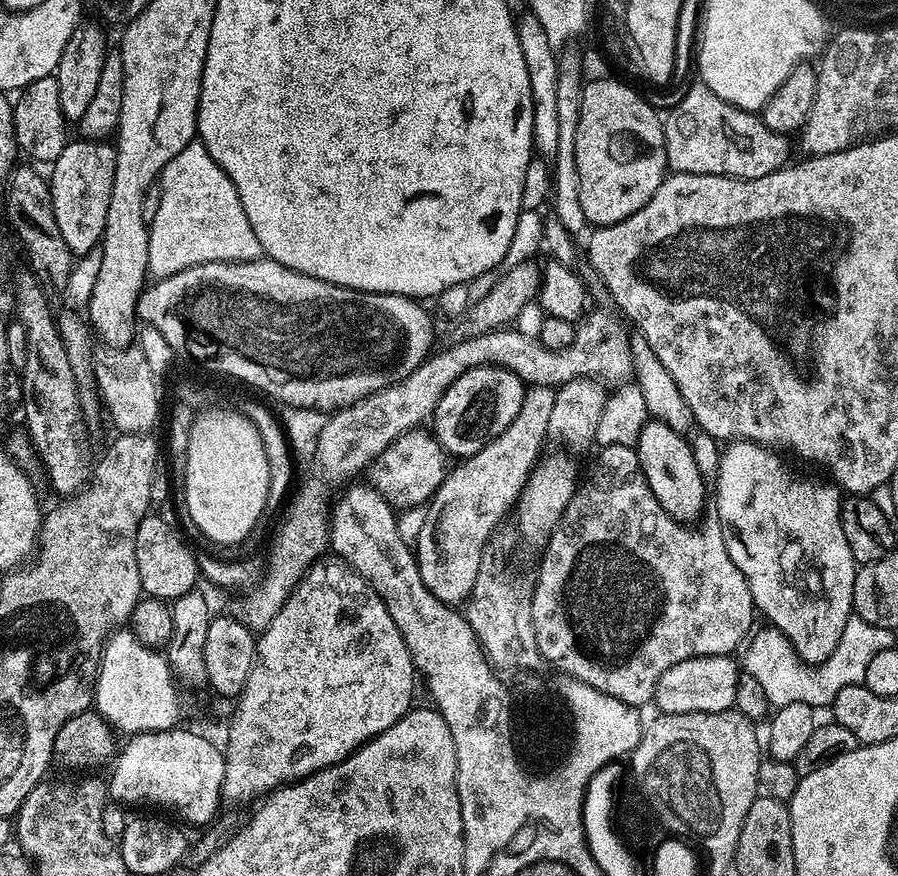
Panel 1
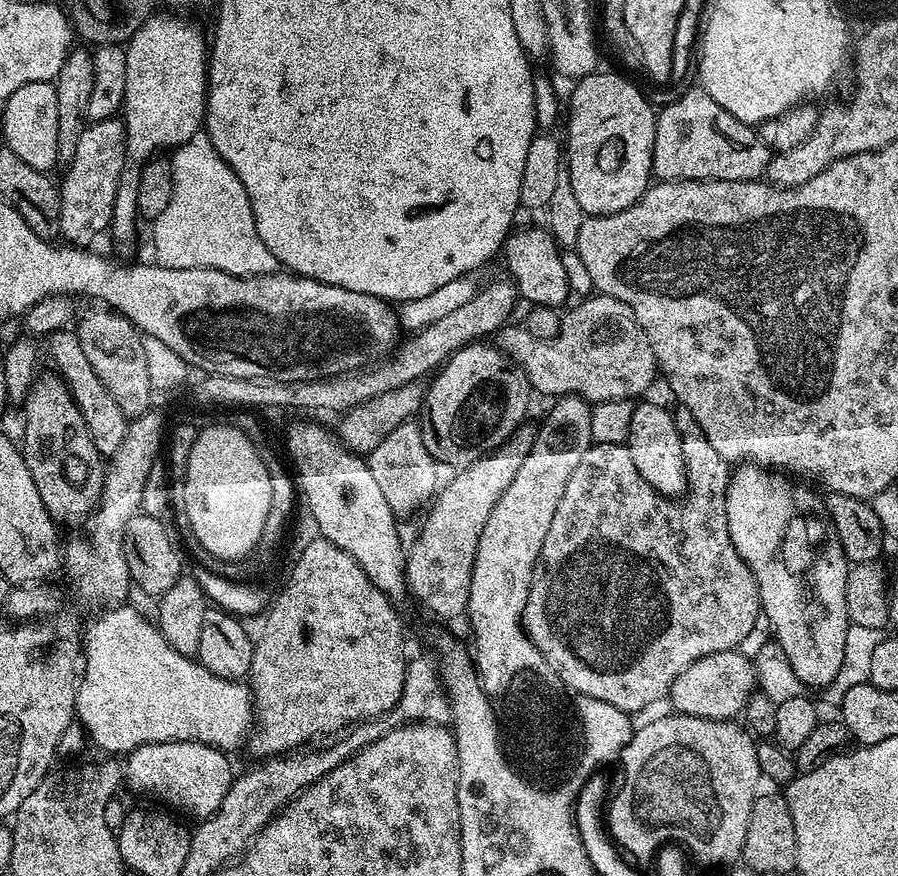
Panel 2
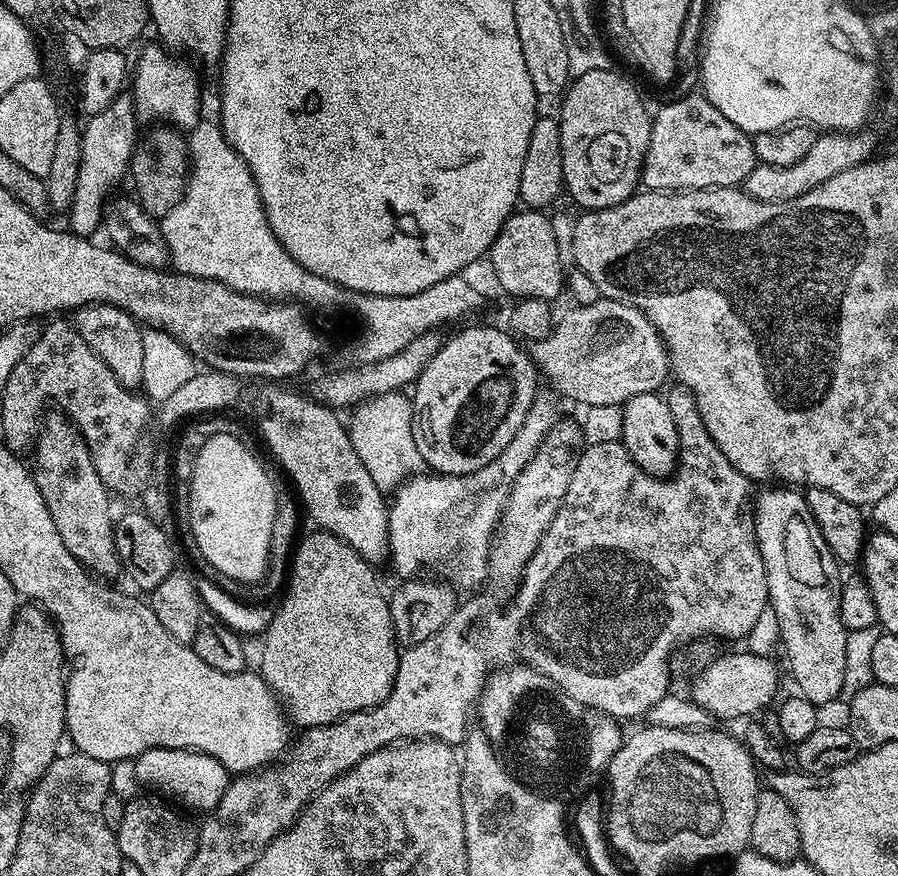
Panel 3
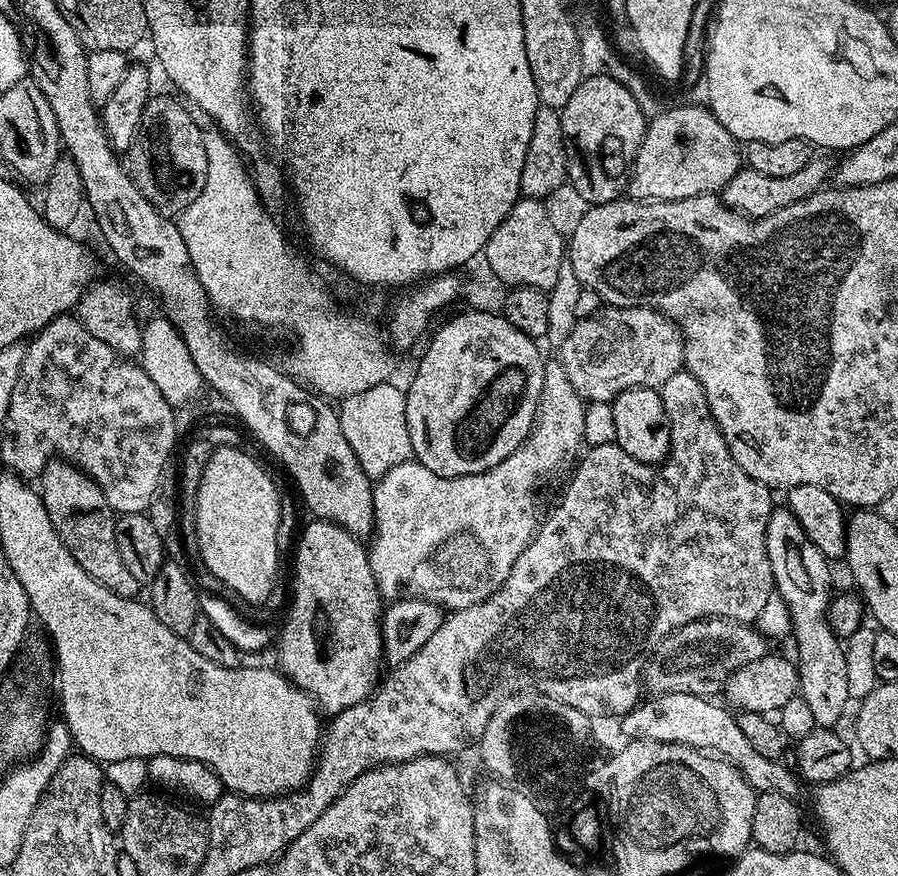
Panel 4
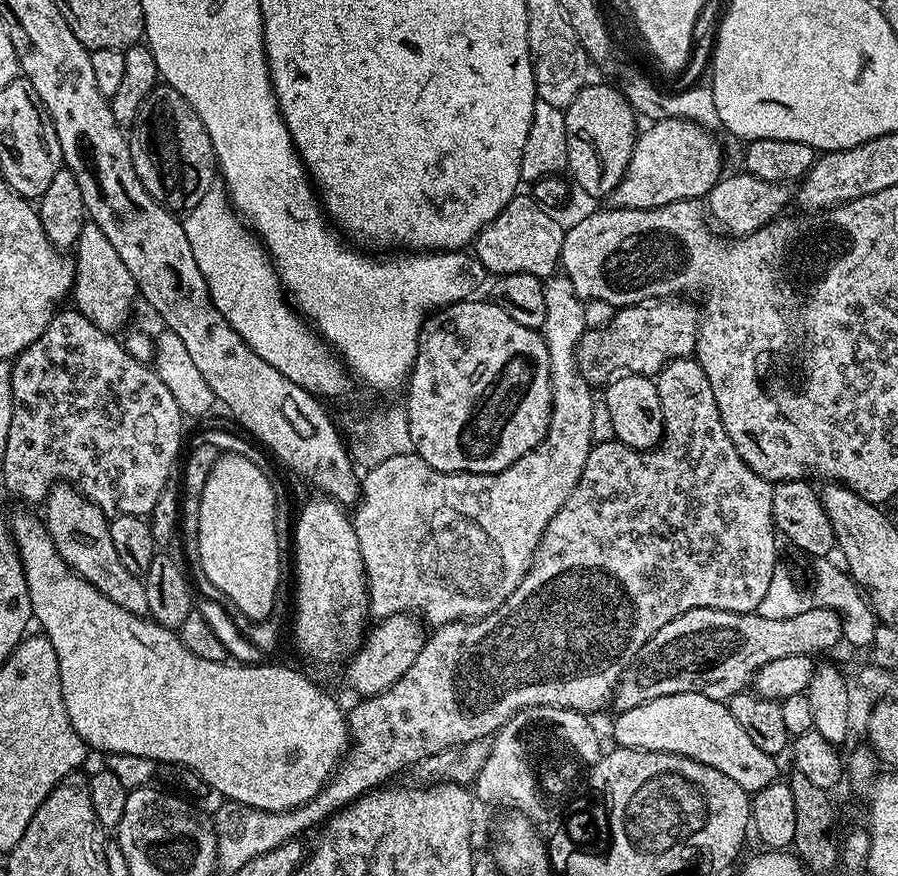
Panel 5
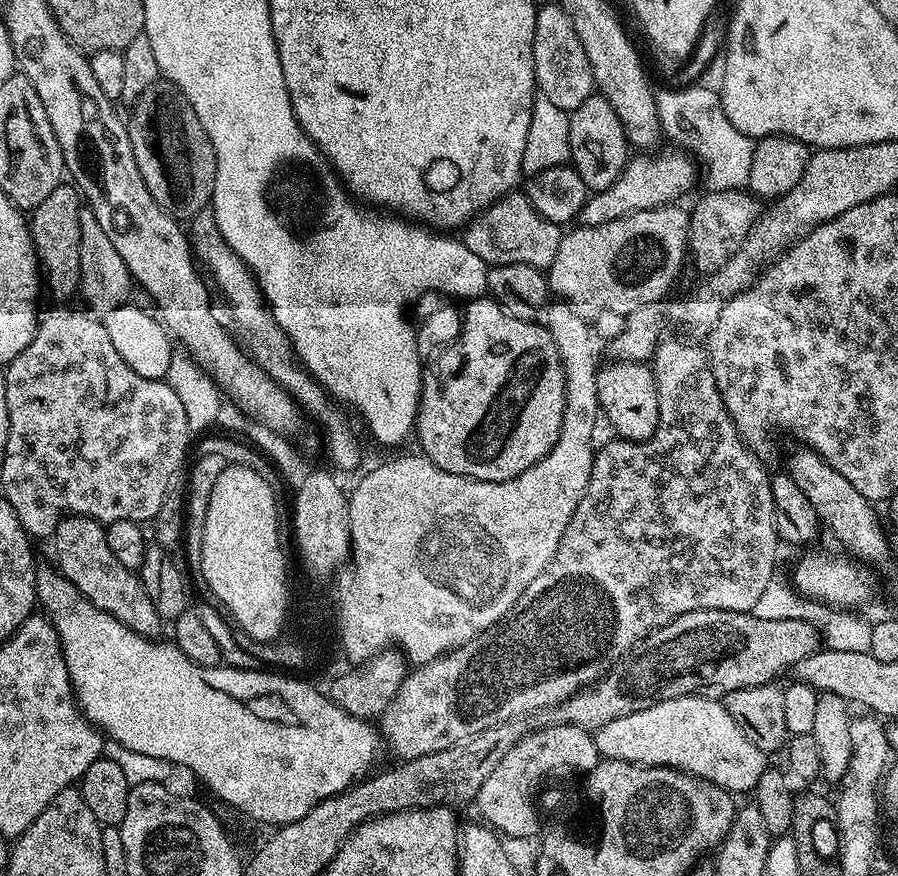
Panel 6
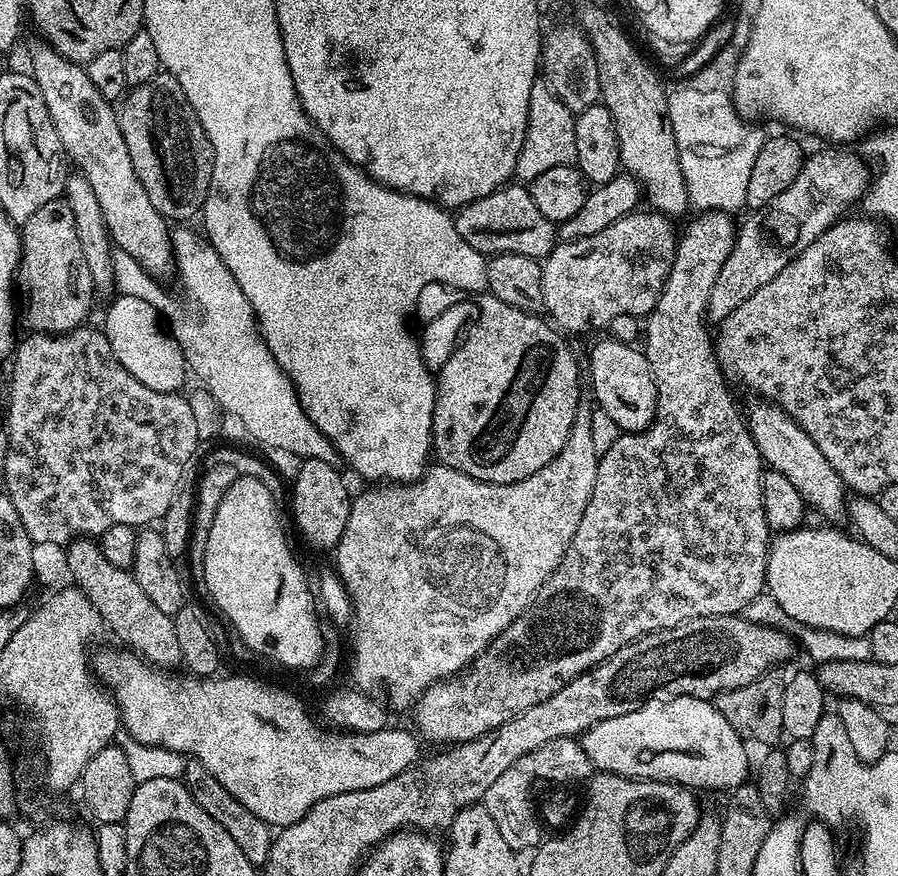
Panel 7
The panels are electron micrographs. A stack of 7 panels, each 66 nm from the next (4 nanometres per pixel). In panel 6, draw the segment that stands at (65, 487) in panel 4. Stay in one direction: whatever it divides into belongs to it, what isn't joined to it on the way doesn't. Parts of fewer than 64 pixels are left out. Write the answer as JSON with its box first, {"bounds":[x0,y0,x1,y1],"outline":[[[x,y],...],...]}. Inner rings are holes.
{"bounds":[54,515,162,637],"outline":[[[65,515],[54,533],[55,567],[90,603],[98,606],[98,610],[118,618],[118,622],[130,626],[130,630],[138,634],[159,637],[162,621],[158,610],[154,610],[154,602],[150,602],[150,594],[146,594],[139,575],[126,570],[126,566],[122,566],[122,562],[114,558],[104,530],[105,525],[89,516]]]}

